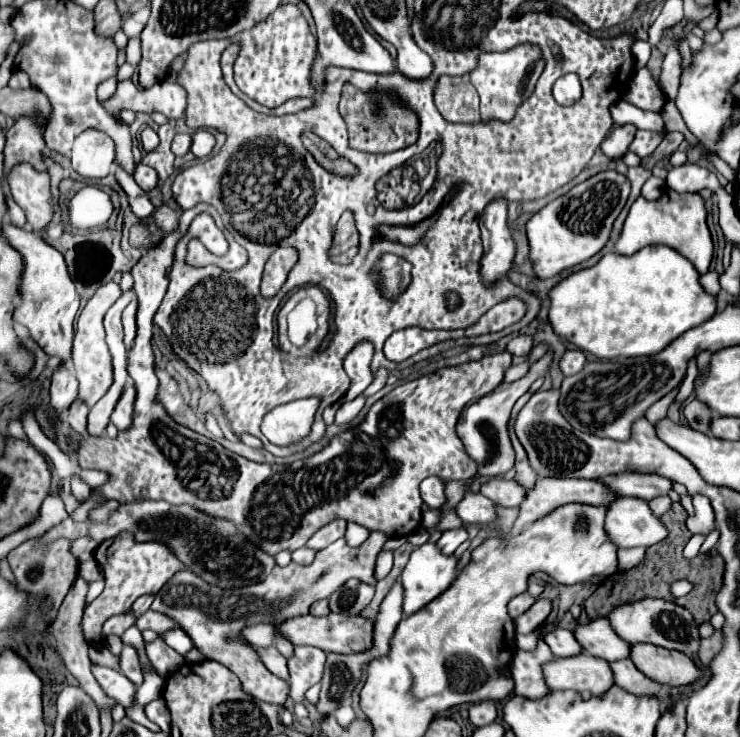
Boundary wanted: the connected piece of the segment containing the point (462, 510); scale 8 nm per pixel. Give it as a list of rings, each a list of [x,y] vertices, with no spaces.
[[[467,491],[455,509],[457,509],[457,515],[463,519],[463,523],[485,525],[485,523],[495,523],[497,519],[493,501],[473,491]]]

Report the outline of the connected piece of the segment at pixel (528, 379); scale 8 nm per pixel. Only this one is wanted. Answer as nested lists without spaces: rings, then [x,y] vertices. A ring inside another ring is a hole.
[[[549,349],[541,359],[537,359],[531,367],[529,367],[529,373],[519,379],[519,381],[513,381],[513,383],[501,383],[497,389],[493,389],[491,393],[483,395],[481,399],[473,401],[471,405],[467,405],[457,421],[457,435],[459,439],[463,441],[469,457],[473,457],[479,465],[479,475],[477,477],[495,477],[495,475],[503,475],[507,473],[511,467],[513,467],[513,461],[515,461],[515,453],[513,453],[513,445],[509,441],[509,435],[507,435],[507,421],[509,421],[509,415],[511,415],[511,409],[515,405],[515,401],[525,393],[529,391],[531,383],[539,377],[545,377],[549,373],[549,367],[551,367],[551,361],[553,361],[553,351]]]

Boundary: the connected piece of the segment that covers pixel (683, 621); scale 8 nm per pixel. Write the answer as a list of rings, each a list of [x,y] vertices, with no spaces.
[[[641,599],[641,601],[629,603],[629,605],[623,605],[623,607],[617,607],[615,611],[611,611],[609,621],[611,621],[611,627],[615,629],[615,633],[619,633],[631,645],[651,643],[651,645],[659,645],[665,649],[683,651],[687,655],[695,655],[699,651],[701,637],[699,637],[697,623],[695,623],[691,611],[687,611],[685,607],[681,607],[673,601]]]

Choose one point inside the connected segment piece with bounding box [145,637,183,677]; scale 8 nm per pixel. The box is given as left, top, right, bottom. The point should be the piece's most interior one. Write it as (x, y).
(164, 660)

